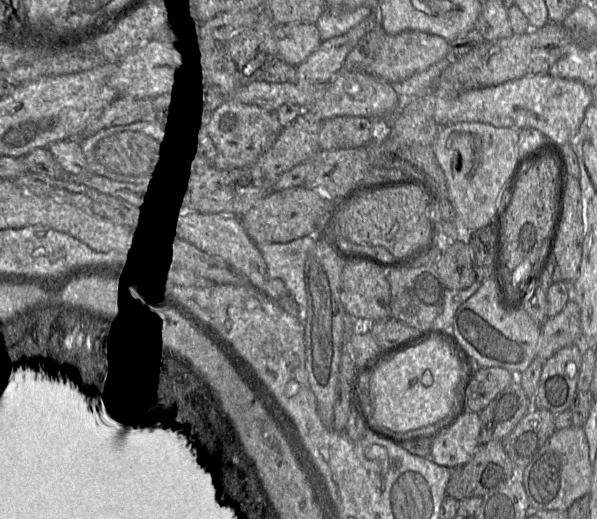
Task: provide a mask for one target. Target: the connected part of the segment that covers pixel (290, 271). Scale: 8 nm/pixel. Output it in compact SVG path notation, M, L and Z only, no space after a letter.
M307 235L286 243L256 244L266 262L270 279L279 278L284 282L302 314L307 307L305 261L316 239L316 235Z

